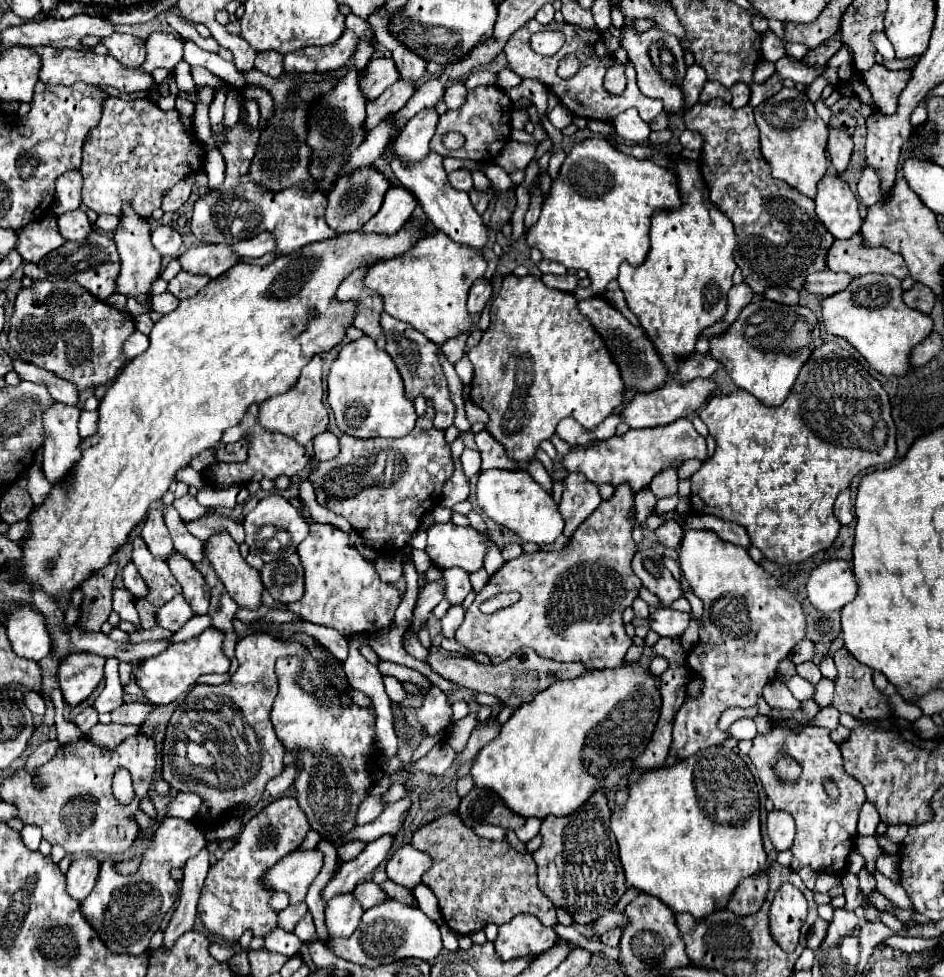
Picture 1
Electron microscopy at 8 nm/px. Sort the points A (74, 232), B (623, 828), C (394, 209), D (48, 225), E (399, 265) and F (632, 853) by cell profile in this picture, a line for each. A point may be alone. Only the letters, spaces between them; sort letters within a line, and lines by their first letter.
A
B F
C
D
E

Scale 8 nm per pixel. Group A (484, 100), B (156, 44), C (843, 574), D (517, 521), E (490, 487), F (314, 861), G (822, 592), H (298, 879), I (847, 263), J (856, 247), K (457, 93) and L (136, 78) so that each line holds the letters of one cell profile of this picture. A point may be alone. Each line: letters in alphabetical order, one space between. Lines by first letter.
A
B
C G
D E
F H
I J
K
L

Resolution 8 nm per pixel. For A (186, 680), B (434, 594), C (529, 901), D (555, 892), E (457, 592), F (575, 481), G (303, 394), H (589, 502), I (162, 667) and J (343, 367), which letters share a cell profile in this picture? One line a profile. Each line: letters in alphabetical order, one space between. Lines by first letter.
A I
B
C
D
E
F H
G
J

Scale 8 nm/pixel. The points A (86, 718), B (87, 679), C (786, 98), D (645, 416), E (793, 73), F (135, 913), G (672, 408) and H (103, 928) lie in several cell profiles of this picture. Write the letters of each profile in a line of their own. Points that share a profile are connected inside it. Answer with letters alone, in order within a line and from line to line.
A
B
C
D G
E
F H

